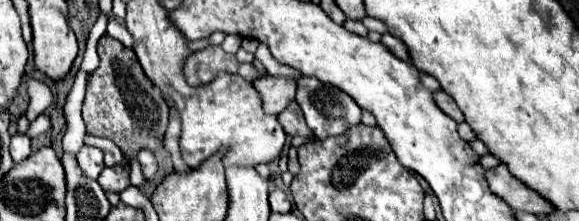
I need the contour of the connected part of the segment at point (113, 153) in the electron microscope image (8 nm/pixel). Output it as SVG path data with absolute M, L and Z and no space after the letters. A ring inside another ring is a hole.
M86 135L84 143L96 145L96 147L100 147L100 149L104 151L104 163L106 163L106 167L116 167L116 165L120 165L120 167L128 167L128 165L126 165L126 157L124 157L124 153L122 153L110 139L102 139L102 137Z

